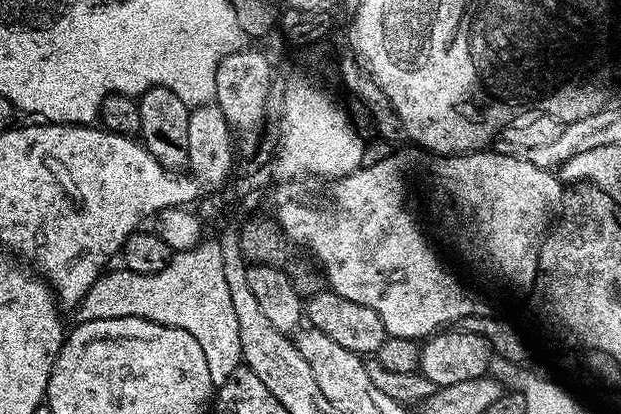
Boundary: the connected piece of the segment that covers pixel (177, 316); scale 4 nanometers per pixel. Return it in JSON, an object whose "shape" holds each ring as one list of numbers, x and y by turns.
{"shape":[[202,241,187,251,174,253,159,274,135,274,126,268,110,269,92,283,78,304,79,322,108,318,139,317,168,328,185,330,203,349,214,385,223,381,242,365,239,324,223,273,218,241]]}

